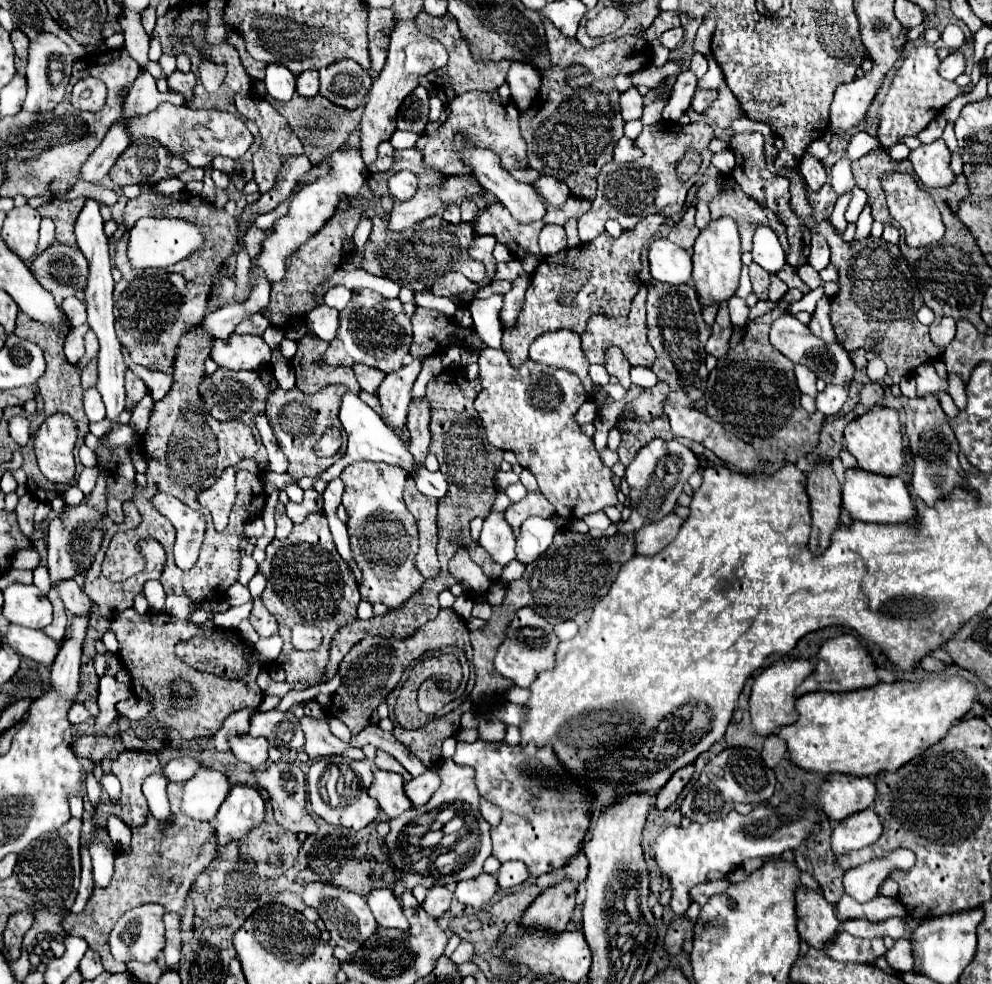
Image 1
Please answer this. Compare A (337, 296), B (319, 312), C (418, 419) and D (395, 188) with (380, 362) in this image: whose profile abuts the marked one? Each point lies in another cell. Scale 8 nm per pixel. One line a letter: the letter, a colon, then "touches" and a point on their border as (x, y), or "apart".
A: touches (347, 302)
B: touches (337, 326)
C: apart
D: apart

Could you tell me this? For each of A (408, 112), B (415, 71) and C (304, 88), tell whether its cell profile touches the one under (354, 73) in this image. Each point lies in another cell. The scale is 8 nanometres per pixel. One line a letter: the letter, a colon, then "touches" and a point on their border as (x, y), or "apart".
A: apart
B: touches (368, 93)
C: touches (319, 81)

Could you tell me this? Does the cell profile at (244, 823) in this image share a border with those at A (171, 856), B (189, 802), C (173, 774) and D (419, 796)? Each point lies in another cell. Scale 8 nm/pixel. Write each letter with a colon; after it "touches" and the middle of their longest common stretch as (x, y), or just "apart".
A: touches (216, 835)
B: touches (221, 804)
C: apart
D: apart

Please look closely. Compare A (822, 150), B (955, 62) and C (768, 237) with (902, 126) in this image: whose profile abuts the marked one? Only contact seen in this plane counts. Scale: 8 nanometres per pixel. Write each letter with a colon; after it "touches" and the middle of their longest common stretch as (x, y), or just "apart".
A: apart
B: touches (939, 72)
C: apart

